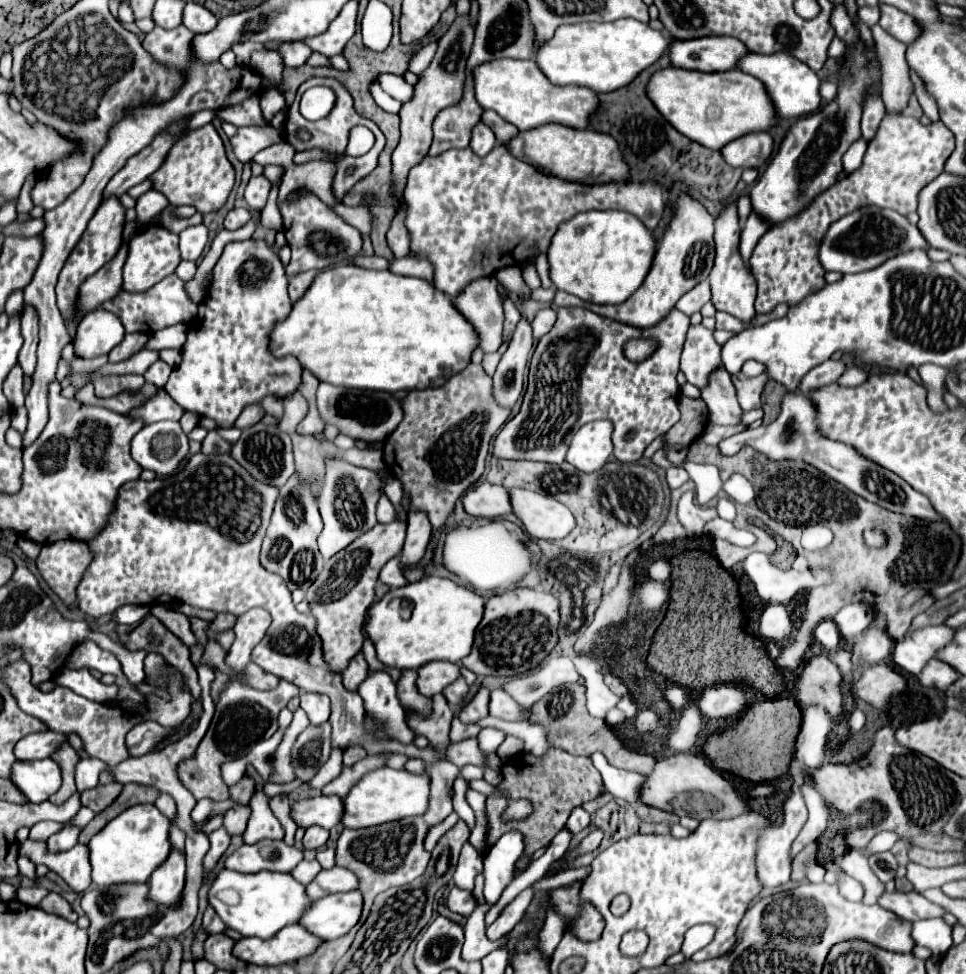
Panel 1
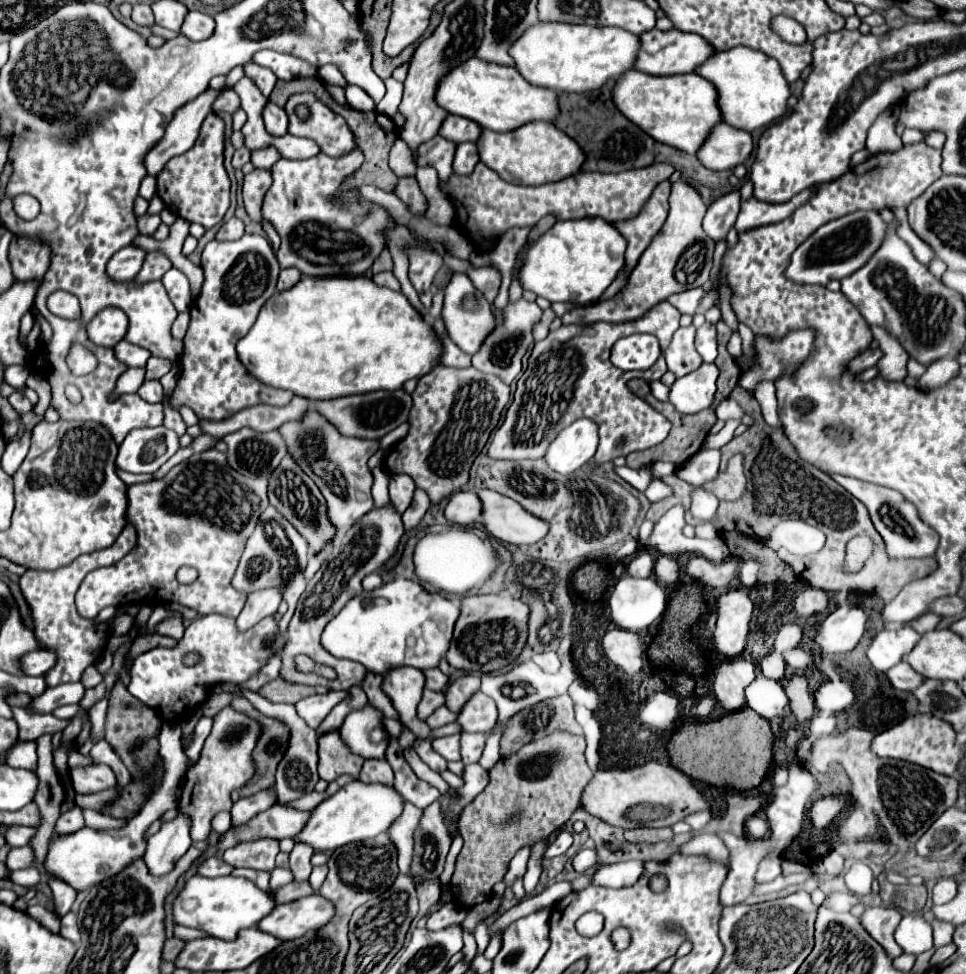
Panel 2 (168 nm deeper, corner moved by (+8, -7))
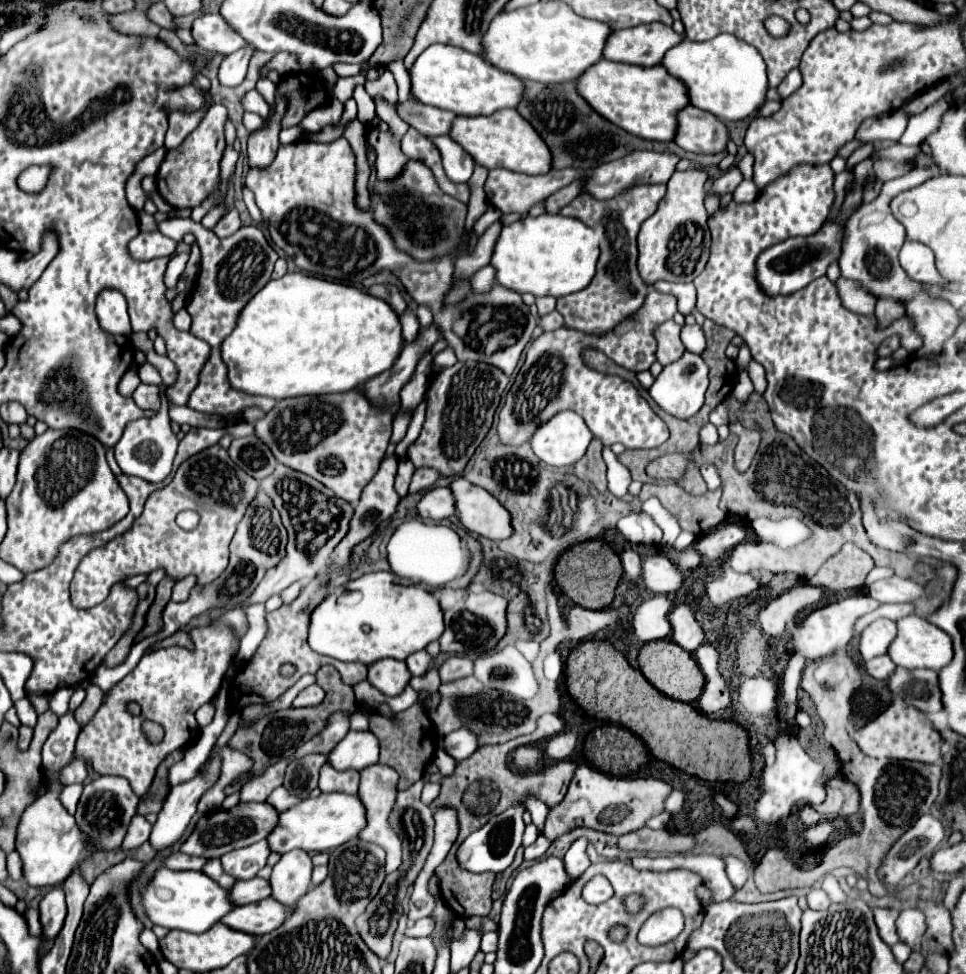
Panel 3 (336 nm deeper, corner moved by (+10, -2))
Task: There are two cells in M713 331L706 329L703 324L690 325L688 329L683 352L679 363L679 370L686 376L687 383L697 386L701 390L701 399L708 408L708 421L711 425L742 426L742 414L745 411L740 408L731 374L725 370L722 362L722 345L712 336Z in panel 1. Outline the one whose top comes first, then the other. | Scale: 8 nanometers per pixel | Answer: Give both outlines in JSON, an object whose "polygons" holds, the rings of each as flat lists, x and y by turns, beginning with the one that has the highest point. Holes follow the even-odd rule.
{"polygons":[[[702,323,690,325,679,363,679,370,686,375,687,383,697,386,701,391,710,383,713,372,724,367,722,345,712,334,713,331,706,329]],[[722,367,713,372,710,383,701,391,701,399,708,408,708,421,711,425,742,426,742,414,745,411,740,408,731,374]]]}

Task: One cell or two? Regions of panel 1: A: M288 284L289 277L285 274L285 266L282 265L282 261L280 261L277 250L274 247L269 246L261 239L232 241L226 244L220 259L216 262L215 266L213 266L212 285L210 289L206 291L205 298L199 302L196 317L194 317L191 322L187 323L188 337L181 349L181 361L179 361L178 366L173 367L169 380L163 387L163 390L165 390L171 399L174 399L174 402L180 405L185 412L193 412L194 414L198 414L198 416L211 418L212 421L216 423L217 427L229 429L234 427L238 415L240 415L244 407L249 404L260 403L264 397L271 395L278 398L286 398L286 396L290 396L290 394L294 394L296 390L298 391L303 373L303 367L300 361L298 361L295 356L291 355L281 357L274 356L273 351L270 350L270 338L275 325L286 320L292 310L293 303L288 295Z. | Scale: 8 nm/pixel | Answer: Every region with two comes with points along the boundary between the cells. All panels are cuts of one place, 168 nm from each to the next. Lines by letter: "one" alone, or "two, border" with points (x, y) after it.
A: one

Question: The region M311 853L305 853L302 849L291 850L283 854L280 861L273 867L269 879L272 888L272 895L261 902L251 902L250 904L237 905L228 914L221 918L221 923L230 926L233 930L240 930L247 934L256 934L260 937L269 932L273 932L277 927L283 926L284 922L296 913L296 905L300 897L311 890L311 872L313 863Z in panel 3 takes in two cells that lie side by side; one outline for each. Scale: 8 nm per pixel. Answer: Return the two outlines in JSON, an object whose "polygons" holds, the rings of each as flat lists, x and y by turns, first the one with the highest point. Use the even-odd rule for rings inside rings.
{"polygons":[[[295,849,281,856,269,879,271,898,281,902,281,905,293,908,300,897,311,890,311,855,302,849]],[[269,897,261,902,237,905,236,908,224,915,224,918,221,918,221,923,230,926,233,930,262,937,273,932,277,927,283,926,288,917,295,913,296,906,289,908]]]}

